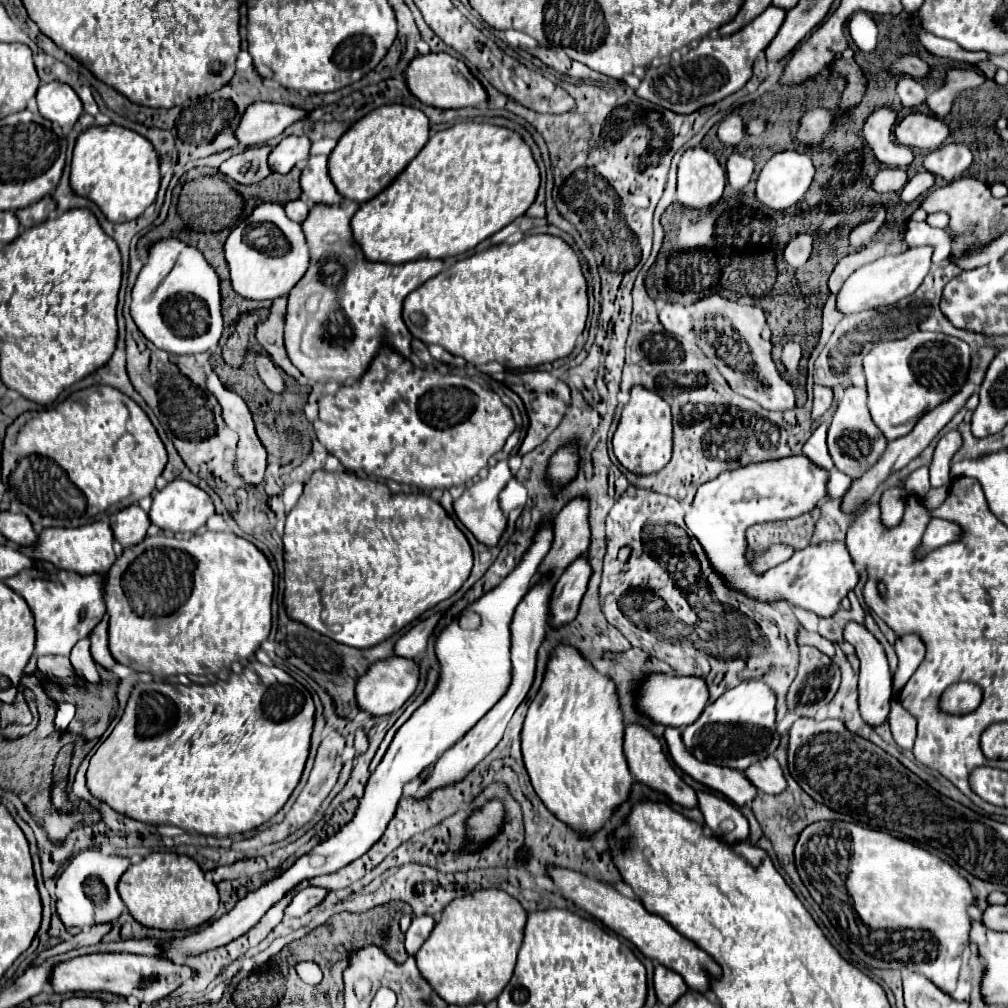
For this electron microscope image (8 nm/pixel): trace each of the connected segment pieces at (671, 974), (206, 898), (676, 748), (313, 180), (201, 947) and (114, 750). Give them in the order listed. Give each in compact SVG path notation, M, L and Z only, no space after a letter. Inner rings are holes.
M656 966L654 988L656 988L658 1000L664 1006L672 1006L682 994L688 992L688 984L684 982L684 978L680 974L676 974L674 970L668 970L664 966Z
M150 854L130 866L118 882L118 892L134 920L158 930L190 930L208 922L218 910L218 888L200 866L180 854Z
M666 728L664 738L666 738L668 750L670 750L676 766L680 766L694 780L724 794L736 806L744 806L744 804L752 802L752 798L756 798L756 788L752 786L752 782L748 782L744 772L738 772L738 770L732 770L726 766L712 766L708 762L700 762L700 760L692 758L692 754L688 754L688 748L684 746L684 742L680 738L678 728Z
M310 156L300 174L300 186L314 206L302 222L306 244L310 250L310 266L288 294L284 342L292 364L310 380L334 378L344 384L348 378L358 380L374 360L374 356L388 346L402 358L410 358L410 332L402 320L404 298L436 276L442 260L412 260L404 264L368 262L356 248L354 258L346 256L342 244L350 242L350 220L358 210L358 202L344 200L336 192L328 176L328 156ZM326 234L338 236L338 242L326 242Z
M548 520L540 522L538 532L532 540L532 546L522 556L520 564L496 588L486 592L482 598L478 598L470 606L474 612L482 616L482 624L476 630L464 630L458 626L458 620L452 620L438 634L436 638L436 658L440 662L438 684L434 692L428 696L428 700L396 732L382 762L372 772L366 784L366 792L360 798L354 818L338 834L320 842L312 852L298 858L286 872L282 872L274 880L260 886L256 892L250 892L228 914L224 914L220 920L216 920L202 932L194 932L184 938L162 942L160 958L168 958L174 962L174 958L188 958L190 954L204 954L204 950L226 946L226 942L232 942L240 938L242 934L246 934L266 914L266 910L272 904L276 904L286 892L296 888L298 882L320 876L320 874L332 874L348 866L350 862L366 854L380 840L380 836L384 834L388 822L392 820L396 812L404 786L412 780L418 780L428 766L432 766L446 750L450 750L460 738L464 738L464 734L472 730L472 726L476 726L476 722L506 694L512 682L510 622L512 622L516 606L528 592L532 580L536 578L542 558L548 554L552 546L552 538L554 538L552 522Z
M256 660L248 662L242 670L242 674L232 674L228 680L218 680L214 684L168 684L168 682L150 682L142 684L138 682L130 694L130 700L126 704L124 716L112 730L112 734L100 744L96 754L90 758L88 766L88 790L92 796L96 796L102 802L108 802L116 812L128 814L134 820L150 822L150 824L172 824L182 830L196 830L210 836L228 836L228 834L240 834L248 832L264 822L268 822L288 800L292 790L296 788L310 748L310 734L314 726L314 702L308 690L298 684L290 674L280 670L278 666L264 666Z

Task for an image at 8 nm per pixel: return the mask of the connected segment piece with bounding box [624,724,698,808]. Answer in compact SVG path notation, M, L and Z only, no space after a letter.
M626 724L626 730L624 730L624 756L628 760L630 772L634 774L634 778L638 782L648 784L648 786L664 792L672 802L678 802L678 804L688 806L688 808L698 806L694 790L676 774L674 766L668 762L668 758L664 754L664 748L662 748L662 742L648 728L644 728L642 724Z

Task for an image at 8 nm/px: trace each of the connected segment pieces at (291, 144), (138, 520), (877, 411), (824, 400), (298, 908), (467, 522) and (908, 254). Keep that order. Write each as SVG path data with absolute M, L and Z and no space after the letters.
M286 136L268 156L270 170L286 174L296 162L306 160L310 154L310 140L306 136Z
M132 504L110 518L110 528L114 532L114 538L122 546L134 546L142 542L148 526L150 526L148 514L138 504Z
M912 332L902 340L874 346L864 358L864 372L868 380L868 408L880 432L888 440L906 436L920 416L956 394L968 376L970 356L972 350L966 342L936 332Z
M816 384L814 386L814 410L812 410L812 418L820 418L832 404L832 388L826 388L826 386L820 386Z
M308 886L308 888L296 892L296 896L292 898L292 902L290 902L288 908L284 910L284 914L286 914L286 916L292 916L292 918L300 918L300 916L304 916L310 908L318 906L318 904L324 900L326 894L328 894L328 890L324 890L324 888Z
M500 460L494 466L488 468L488 476L484 480L476 480L472 486L468 486L464 490L464 494L460 498L454 500L454 512L458 516L458 520L474 534L474 538L486 546L496 546L504 528L506 528L506 516L498 506L498 494L502 492L502 488L508 484L508 480L512 478L508 462Z
M920 246L910 248L898 256L884 256L872 264L866 264L858 268L842 286L842 290L836 294L836 310L842 314L854 314L876 306L888 306L894 304L906 296L910 296L924 280L924 276L930 270L930 258L934 248Z

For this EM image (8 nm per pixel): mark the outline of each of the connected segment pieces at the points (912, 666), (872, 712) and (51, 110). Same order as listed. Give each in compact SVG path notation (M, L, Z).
M912 632L912 634L904 634L898 636L894 642L896 654L898 654L898 670L894 674L894 694L898 694L904 684L910 680L910 676L914 674L914 670L920 666L920 662L924 660L926 654L926 646L922 642L922 638Z
M874 640L874 658L860 660L860 712L872 726L882 724L890 712L892 674L888 668L886 654L878 640Z
M62 82L42 84L38 88L36 102L40 114L60 126L74 126L82 114L80 98L68 84Z

